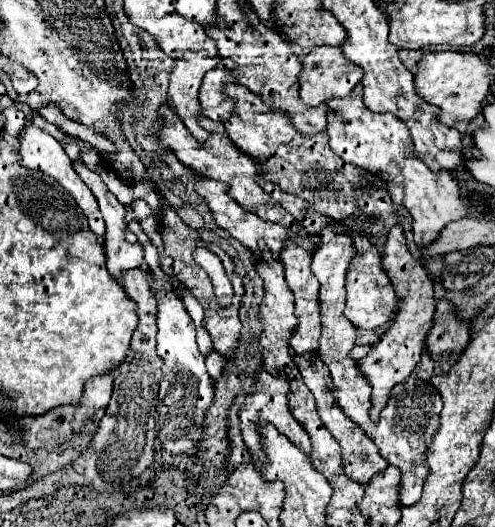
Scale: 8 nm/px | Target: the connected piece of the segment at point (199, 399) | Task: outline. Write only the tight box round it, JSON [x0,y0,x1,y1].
[151,279,213,453]

